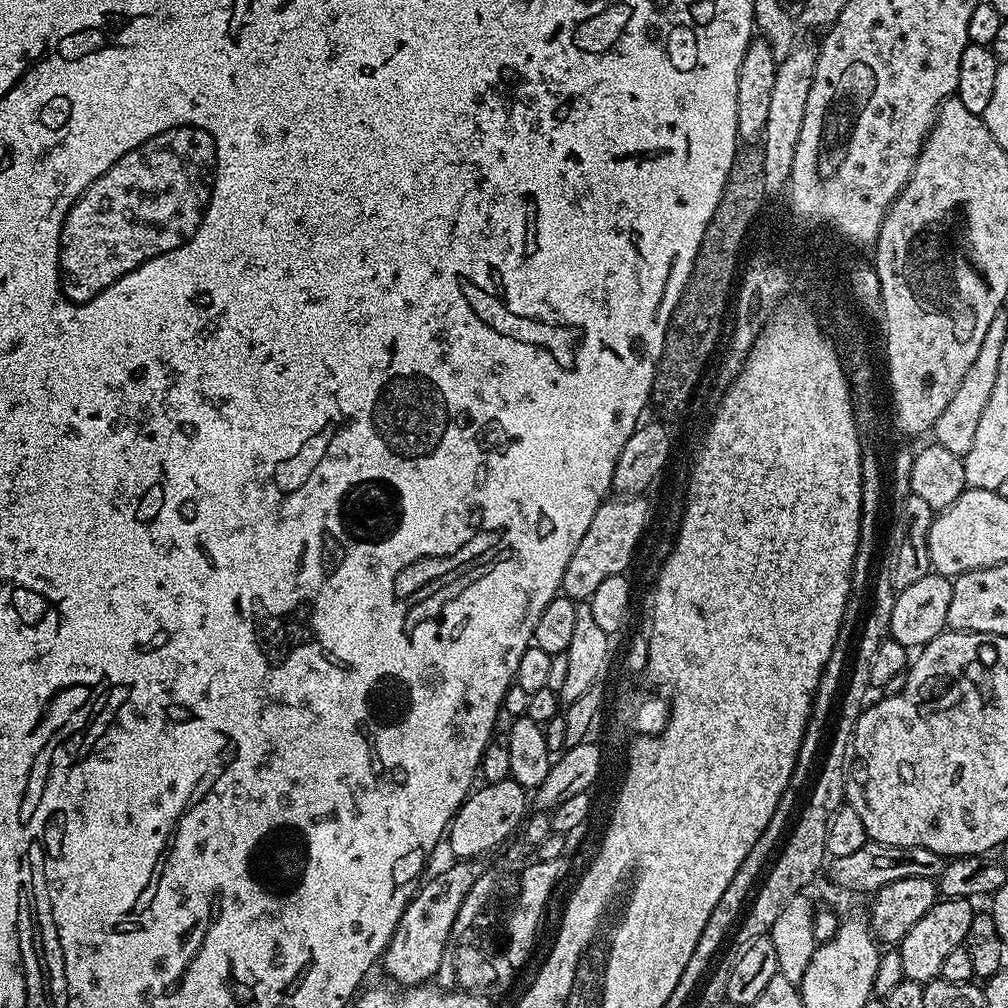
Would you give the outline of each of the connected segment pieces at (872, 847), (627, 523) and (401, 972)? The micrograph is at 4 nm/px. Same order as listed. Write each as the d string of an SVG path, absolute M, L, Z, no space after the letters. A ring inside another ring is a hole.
M869 842L863 844L854 854L842 854L831 861L832 880L840 888L848 892L868 892L875 894L882 886L890 886L890 882L898 882L901 878L930 878L936 880L944 873L945 857L939 856L934 850L926 850L926 846L886 846Z
M621 495L620 500L605 499L598 506L586 534L582 534L582 542L578 542L578 550L566 565L566 574L562 574L560 587L563 595L577 602L586 602L598 590L599 584L606 578L625 575L634 564L634 557L650 524L650 504L644 501L643 495Z
M460 858L452 863L456 864L442 869L437 876L430 877L428 881L425 879L415 889L412 899L408 901L406 910L390 938L388 948L384 951L382 968L384 964L385 970L396 979L393 981L397 985L427 985L433 979L438 966L441 965L444 952L449 951L448 940L453 939L452 927L458 915L458 908L482 873L479 859Z

